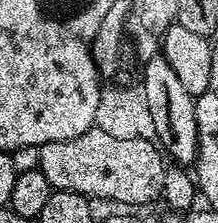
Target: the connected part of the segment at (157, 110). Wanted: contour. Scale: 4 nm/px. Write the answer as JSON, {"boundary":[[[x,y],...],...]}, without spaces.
{"boundary":[[[154,53],[154,56],[143,65],[140,94],[152,116],[155,140],[160,144],[161,150],[177,166],[189,168],[198,157],[196,99],[188,93],[188,89],[184,89],[182,82],[176,78],[172,65],[168,65],[168,61],[161,53]]]}

